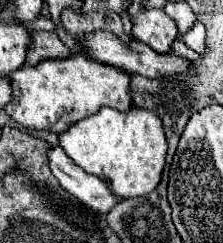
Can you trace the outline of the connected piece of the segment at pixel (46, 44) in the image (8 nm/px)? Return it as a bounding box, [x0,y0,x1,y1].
[26,32,70,66]

